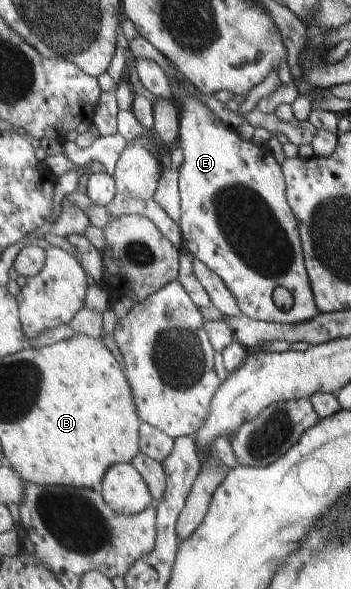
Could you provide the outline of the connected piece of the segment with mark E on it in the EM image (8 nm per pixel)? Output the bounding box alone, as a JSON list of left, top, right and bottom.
[173,70,320,325]

